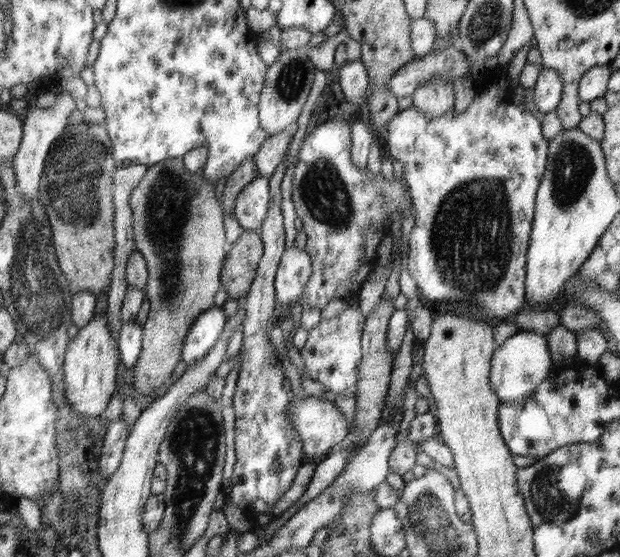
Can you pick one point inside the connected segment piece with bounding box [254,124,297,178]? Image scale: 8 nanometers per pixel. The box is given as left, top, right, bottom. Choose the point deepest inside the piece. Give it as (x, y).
(273, 150)

